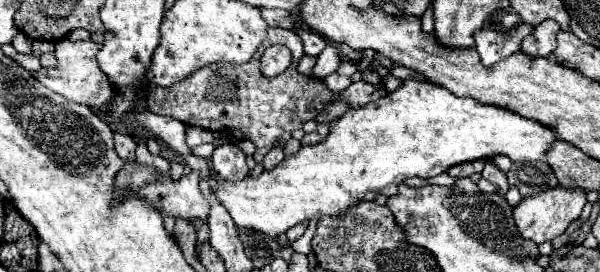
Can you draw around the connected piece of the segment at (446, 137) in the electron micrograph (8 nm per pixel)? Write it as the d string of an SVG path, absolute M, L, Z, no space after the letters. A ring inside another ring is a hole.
M406 79L402 81L402 85L394 91L394 93L388 93L386 97L378 99L378 101L372 101L360 109L348 109L346 115L342 119L336 121L336 125L332 127L330 135L322 141L322 143L316 143L316 145L308 145L308 147L302 147L294 157L286 157L280 165L276 165L272 171L262 171L260 177L246 177L244 181L236 181L236 183L230 183L230 181L222 181L222 179L212 179L212 189L216 193L216 197L220 199L220 203L226 207L226 211L232 215L234 223L242 229L254 229L254 231L260 231L260 233L266 233L268 237L280 237L282 233L286 233L286 229L302 223L304 219L312 219L314 215L342 215L350 205L356 205L360 201L372 201L376 199L376 195L396 195L398 193L398 185L406 179L406 177L434 177L434 175L440 175L444 173L446 169L450 169L452 165L458 165L458 163L464 163L464 161L474 161L474 159L486 159L486 157L492 157L492 155L506 155L510 157L512 161L540 161L544 159L544 153L546 149L550 147L550 143L556 139L556 135L540 125L538 121L534 119L526 119L526 117L520 117L508 109L502 109L502 107L494 107L494 105L482 105L480 101L474 101L470 97L456 97L454 93L450 93L448 89L440 87L440 85L434 85L434 83L428 83L428 81L414 81L414 79Z

